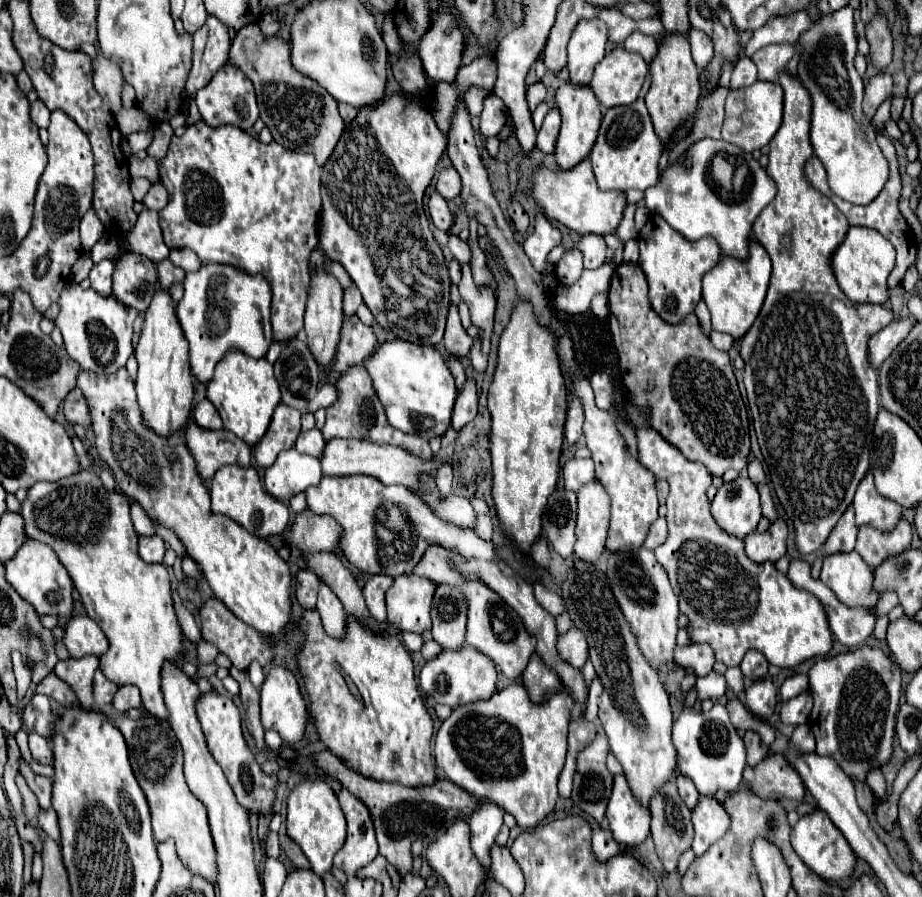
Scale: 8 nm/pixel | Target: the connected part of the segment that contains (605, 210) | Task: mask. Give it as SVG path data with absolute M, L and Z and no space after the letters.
M583 159L579 165L575 165L569 171L549 171L547 167L541 167L531 177L531 195L543 209L543 213L559 221L561 225L569 227L571 231L583 235L583 233L613 233L617 225L623 219L623 211L627 207L627 195L625 193L603 193L595 181L591 161Z

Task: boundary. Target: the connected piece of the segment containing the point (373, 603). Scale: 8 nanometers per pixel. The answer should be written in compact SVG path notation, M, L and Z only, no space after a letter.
M375 575L363 585L367 609L377 621L385 621L385 591L391 587L391 581L393 579L387 575Z

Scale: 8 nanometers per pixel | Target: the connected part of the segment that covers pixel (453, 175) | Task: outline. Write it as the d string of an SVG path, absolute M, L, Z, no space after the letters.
M445 167L441 169L439 177L437 177L437 191L447 199L455 199L459 195L459 189L461 189L461 179L459 179L459 173L453 169L453 167Z

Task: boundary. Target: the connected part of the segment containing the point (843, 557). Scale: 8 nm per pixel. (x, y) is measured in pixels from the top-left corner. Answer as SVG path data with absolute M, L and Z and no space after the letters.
M857 551L835 553L823 561L819 577L847 607L863 607L875 613L879 593L873 589L873 571Z

